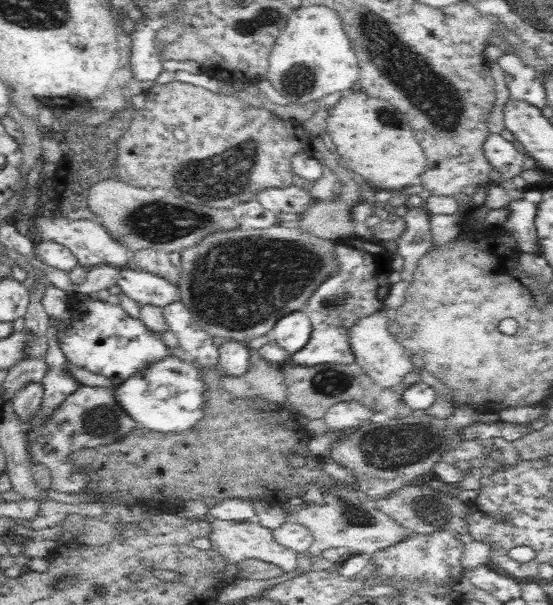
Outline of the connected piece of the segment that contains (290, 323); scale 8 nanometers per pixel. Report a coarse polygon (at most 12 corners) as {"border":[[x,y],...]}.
{"border":[[302,310],[277,321],[268,338],[298,354],[312,331]]}

